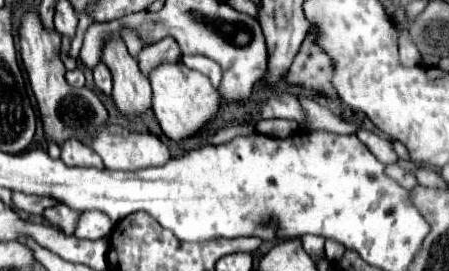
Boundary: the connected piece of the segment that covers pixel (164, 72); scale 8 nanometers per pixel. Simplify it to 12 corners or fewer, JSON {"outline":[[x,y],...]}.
{"outline":[[185,64],[151,72],[165,136],[201,134],[221,108],[207,76]]}

